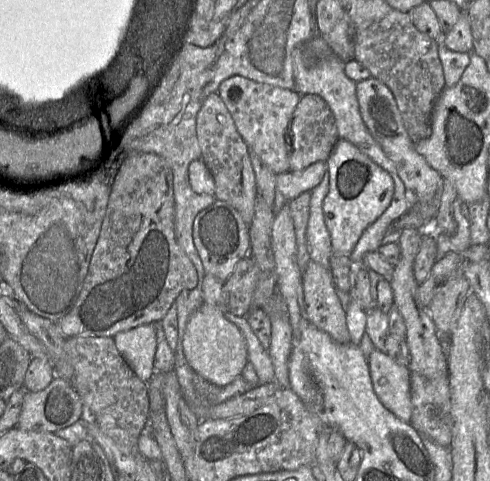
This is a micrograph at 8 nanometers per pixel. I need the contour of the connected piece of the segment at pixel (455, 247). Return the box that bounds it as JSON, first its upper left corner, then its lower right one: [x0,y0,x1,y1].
[435,196,470,261]

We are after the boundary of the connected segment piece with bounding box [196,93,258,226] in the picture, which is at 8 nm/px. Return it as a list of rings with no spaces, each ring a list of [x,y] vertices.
[[[217,93],[209,95],[196,119],[196,133],[201,148],[201,160],[211,172],[215,182],[215,197],[233,206],[249,226],[255,213],[258,196],[250,150],[238,133],[231,114]]]

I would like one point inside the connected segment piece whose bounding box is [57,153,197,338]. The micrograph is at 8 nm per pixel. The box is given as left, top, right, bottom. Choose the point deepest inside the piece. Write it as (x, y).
(137, 269)

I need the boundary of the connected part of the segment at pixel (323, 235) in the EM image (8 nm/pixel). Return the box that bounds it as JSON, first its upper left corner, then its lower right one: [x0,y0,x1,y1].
[306,169,332,267]

